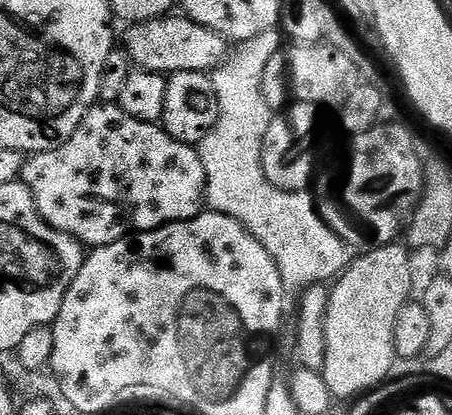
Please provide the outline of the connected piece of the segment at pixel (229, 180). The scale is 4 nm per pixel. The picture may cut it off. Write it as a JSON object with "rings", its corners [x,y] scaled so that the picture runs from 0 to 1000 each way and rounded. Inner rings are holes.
{"rings":[[[617,72],[571,80],[571,89],[553,89],[540,104],[520,106],[504,140],[467,173],[473,224],[482,224],[482,292],[465,320],[438,347],[447,378],[447,407],[456,407],[456,489],[462,501],[518,533],[533,537],[553,564],[606,619],[606,639],[615,639],[615,658],[624,658],[631,704],[670,704],[675,692],[692,692],[699,682],[719,687],[759,663],[783,622],[783,598],[739,552],[730,552],[723,533],[708,520],[704,489],[688,467],[670,460],[619,460],[595,436],[580,398],[580,349],[588,320],[606,284],[606,260],[588,253],[588,234],[580,234],[580,186],[588,176],[588,157],[597,157],[597,137],[622,130]]]}

